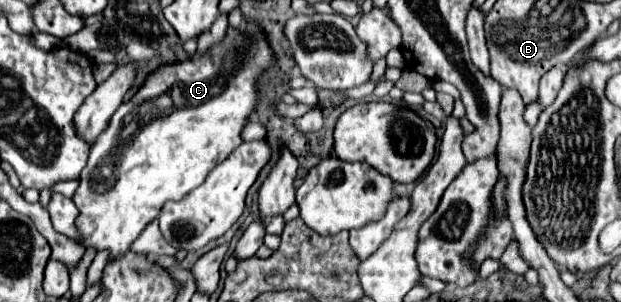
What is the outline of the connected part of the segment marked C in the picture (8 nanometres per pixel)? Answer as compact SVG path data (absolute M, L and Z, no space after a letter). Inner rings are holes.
M248 23L246 33L228 27L222 45L212 47L210 55L192 55L190 61L166 65L148 75L138 93L118 107L108 127L98 135L90 149L88 165L80 173L80 185L72 197L78 207L76 229L82 247L106 249L108 261L124 255L140 231L158 217L166 201L178 201L198 187L212 167L222 163L240 143L242 129L256 107L256 79L272 63L272 51L260 27Z

